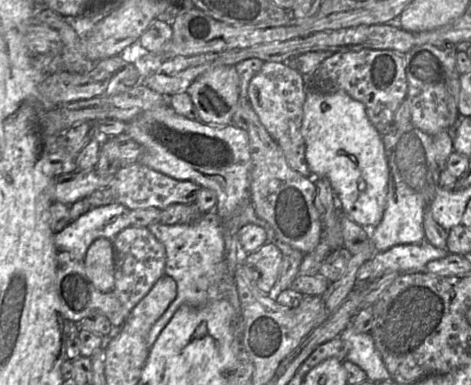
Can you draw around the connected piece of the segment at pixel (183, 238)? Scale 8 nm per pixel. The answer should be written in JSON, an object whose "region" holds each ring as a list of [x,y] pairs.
{"region":[[[215,210],[203,214],[201,218],[190,224],[166,225],[153,223],[148,226],[149,231],[165,247],[166,265],[164,273],[173,278],[177,285],[175,299],[148,333],[146,341],[149,349],[181,305],[186,304],[194,308],[200,308],[211,297],[215,296],[224,296],[232,304],[236,314],[235,328],[237,328],[237,337],[242,344],[241,304],[237,287],[233,280],[233,273],[230,272],[225,262],[224,232],[226,228]]]}

